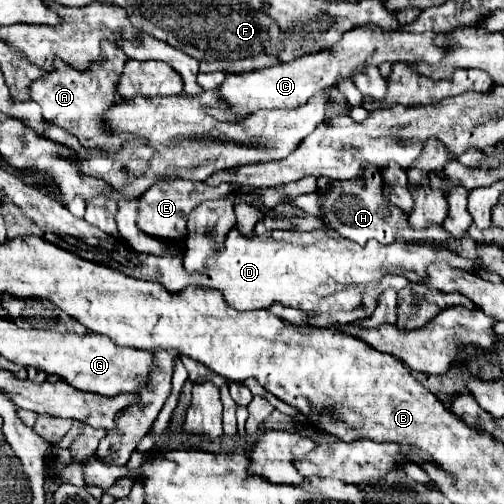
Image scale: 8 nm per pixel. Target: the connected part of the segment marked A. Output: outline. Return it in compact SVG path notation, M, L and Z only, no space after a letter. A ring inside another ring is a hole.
M102 41L102 51L108 53L106 59L100 63L94 63L84 73L80 73L80 71L72 69L70 65L66 65L64 61L56 59L54 71L50 71L48 77L36 79L32 83L32 101L36 101L42 107L42 115L50 123L54 123L54 125L66 129L68 133L76 135L82 145L86 145L86 147L94 145L94 147L102 147L106 151L120 151L124 141L136 139L136 135L132 135L132 133L108 135L106 123L100 115L118 103L118 95L116 95L118 79L122 75L122 69L124 69L128 57L124 55L124 51L120 47L114 47L110 41ZM110 53L120 53L120 55L110 55ZM106 77L108 77L108 81L106 81Z

